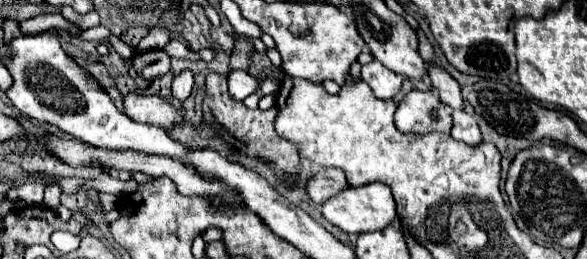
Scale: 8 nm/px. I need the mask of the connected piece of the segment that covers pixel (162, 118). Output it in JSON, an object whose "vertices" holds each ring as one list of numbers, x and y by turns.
{"vertices":[[127,93,123,97,125,113,137,121,147,125,159,125,167,131,181,127,185,117,179,109,175,109,167,99,159,95,141,95,141,93]]}

